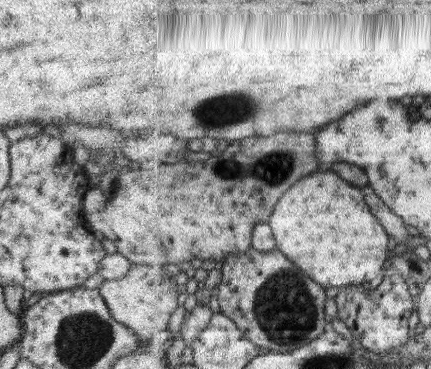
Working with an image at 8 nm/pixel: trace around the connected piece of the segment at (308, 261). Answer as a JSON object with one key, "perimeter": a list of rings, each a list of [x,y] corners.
{"perimeter":[[[334,170],[324,171],[327,173],[311,175],[309,183],[305,179],[299,181],[293,191],[281,199],[270,219],[281,251],[327,287],[335,285],[342,290],[346,288],[343,285],[351,283],[369,285],[385,280],[388,269],[383,267],[391,259],[392,235],[373,213],[361,187],[355,187],[339,173],[333,173]]]}

